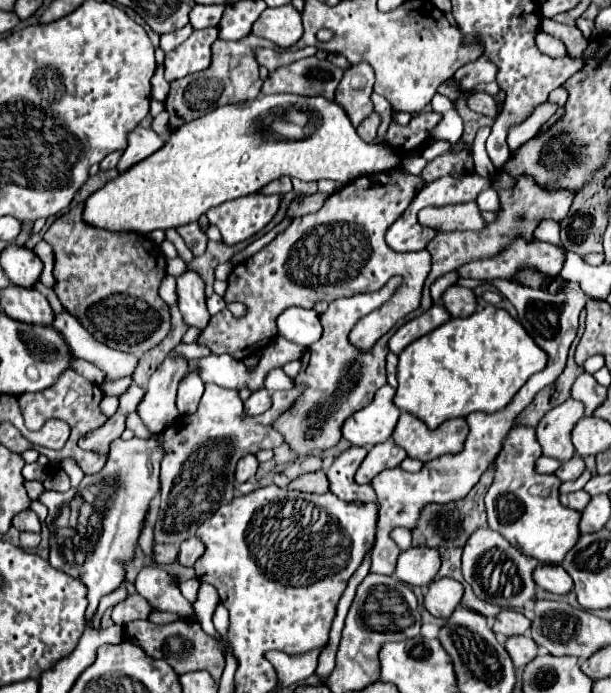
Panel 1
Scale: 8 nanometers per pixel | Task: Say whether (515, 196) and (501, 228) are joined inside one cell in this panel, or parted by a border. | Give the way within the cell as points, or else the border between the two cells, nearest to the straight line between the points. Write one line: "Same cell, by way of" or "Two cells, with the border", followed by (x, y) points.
Same cell, by way of (515, 210)

